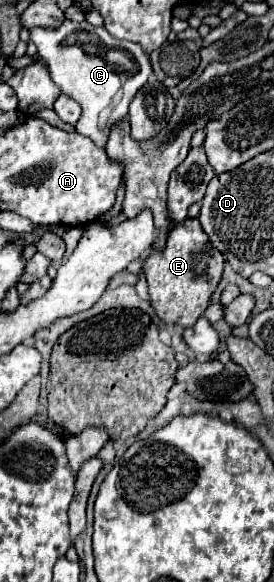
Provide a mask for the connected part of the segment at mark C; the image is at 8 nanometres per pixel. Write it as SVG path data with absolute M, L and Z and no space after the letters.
M65 19L61 29L31 29L31 41L37 45L39 57L47 65L51 79L61 89L61 93L65 93L67 97L71 97L81 105L81 117L75 123L75 131L89 137L97 147L105 147L111 127L127 117L127 107L131 103L131 97L147 83L149 75L153 73L149 55L141 49L141 45L109 37L105 27L93 27L87 21L73 23Z

